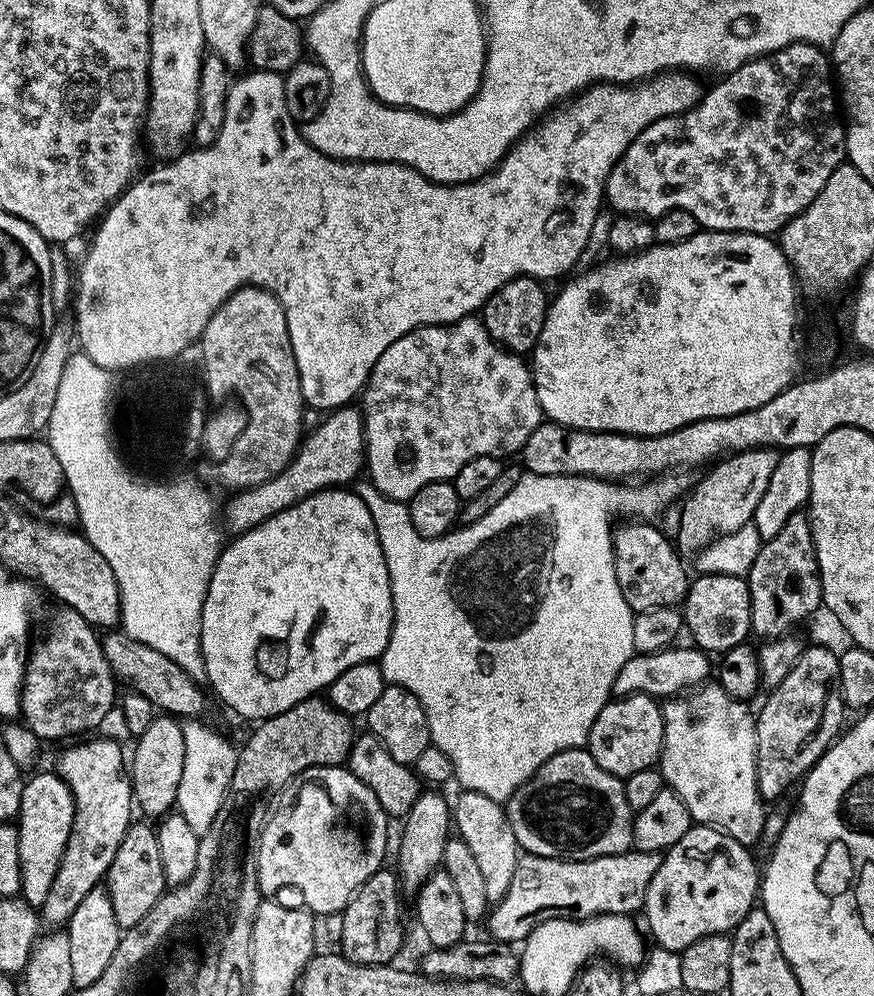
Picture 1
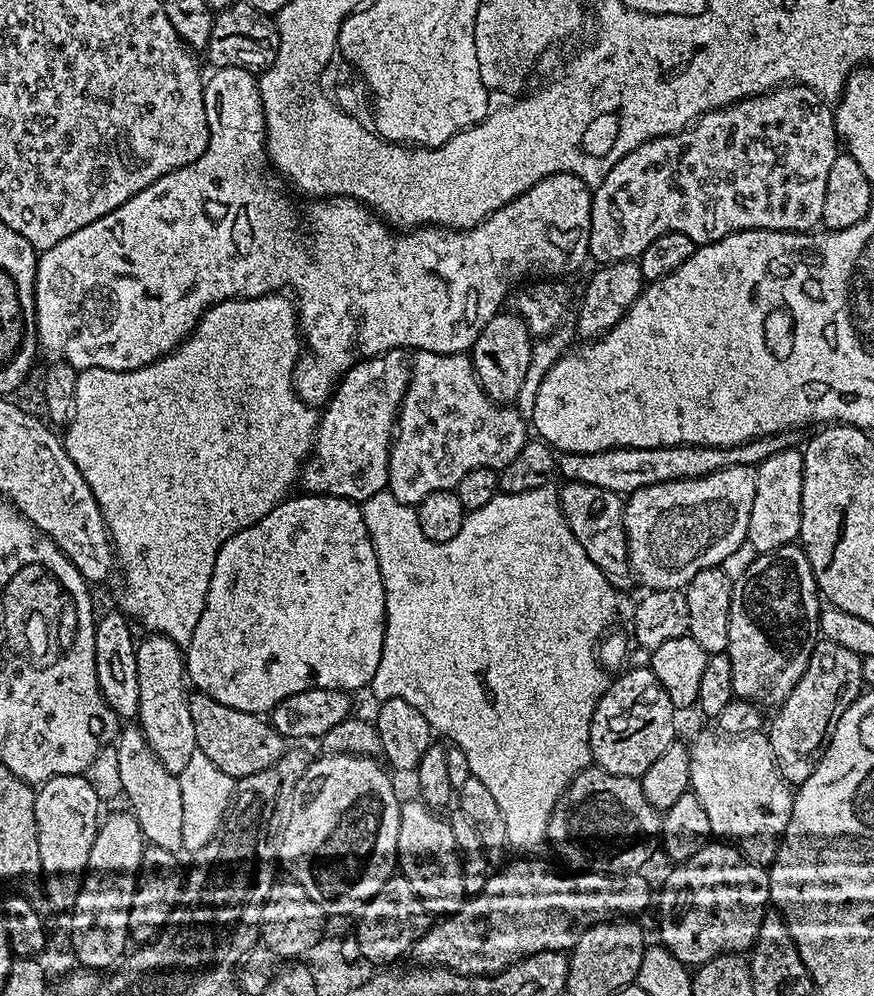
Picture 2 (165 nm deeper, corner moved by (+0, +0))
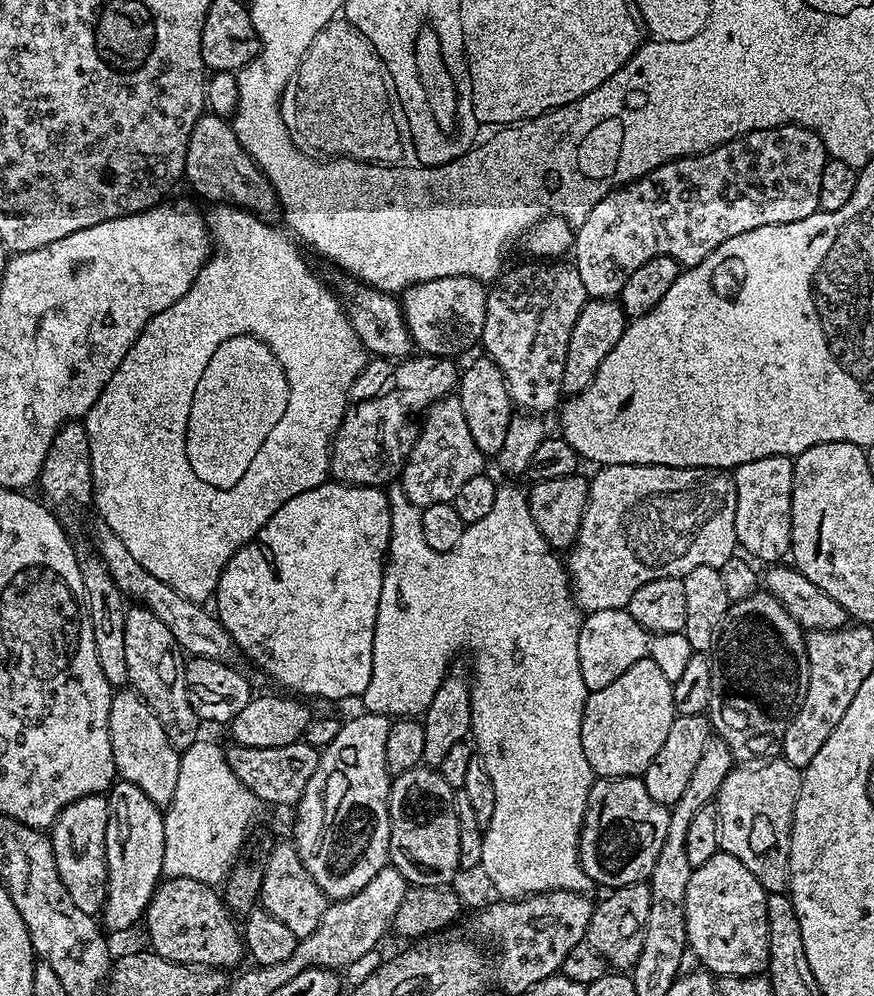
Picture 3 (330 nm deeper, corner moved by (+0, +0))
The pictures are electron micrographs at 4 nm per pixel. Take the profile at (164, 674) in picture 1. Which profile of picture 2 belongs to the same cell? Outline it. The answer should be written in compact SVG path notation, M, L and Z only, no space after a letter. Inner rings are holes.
M193 691L188 697L190 718L194 718L194 738L198 751L206 754L222 774L233 778L258 774L258 770L266 770L278 762L286 751L284 737L278 735L271 723L263 715L255 712L234 710L230 706L222 706L222 702L214 702L204 692Z

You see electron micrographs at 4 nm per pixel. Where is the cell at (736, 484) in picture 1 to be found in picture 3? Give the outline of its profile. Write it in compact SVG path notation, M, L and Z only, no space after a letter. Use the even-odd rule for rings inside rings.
M606 464L597 472L600 473L588 480L588 501L586 502L586 510L582 514L582 526L576 535L576 543L572 545L566 556L570 587L581 613L611 614L615 608L627 609L630 598L634 598L634 590L638 590L638 586L642 586L646 582L654 582L658 578L666 578L667 576L683 578L686 574L690 574L690 570L694 570L698 566L714 566L720 569L731 556L737 555L738 545L736 527L734 526L736 487L727 471L715 468L675 468L661 464Z

